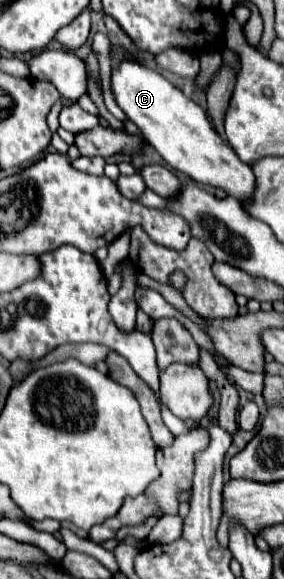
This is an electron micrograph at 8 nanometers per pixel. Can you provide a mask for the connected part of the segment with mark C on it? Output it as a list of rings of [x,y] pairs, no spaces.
[[[122,61],[120,65],[112,65],[110,89],[118,107],[130,121],[136,123],[142,137],[164,157],[170,167],[186,173],[200,185],[210,183],[212,187],[224,187],[226,193],[238,201],[252,197],[252,167],[240,161],[240,157],[236,157],[236,153],[222,141],[210,125],[204,109],[188,99],[164,75],[136,61]]]

